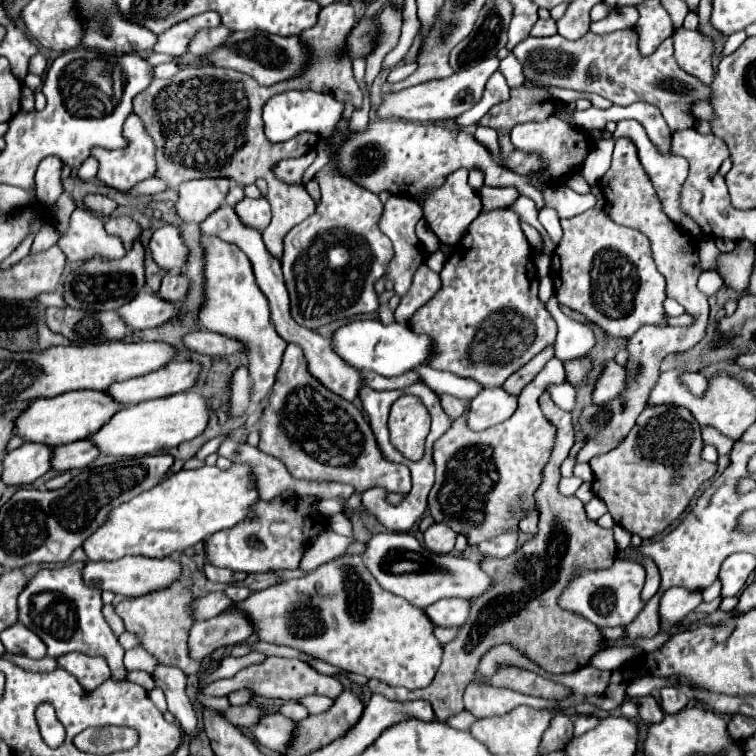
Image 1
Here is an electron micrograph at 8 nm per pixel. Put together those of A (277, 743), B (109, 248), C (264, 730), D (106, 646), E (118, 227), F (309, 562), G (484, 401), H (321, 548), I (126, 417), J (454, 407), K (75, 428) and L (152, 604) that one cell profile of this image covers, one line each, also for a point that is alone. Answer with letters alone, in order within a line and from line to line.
A C
B
D
E
F H
G
I
J
K
L

